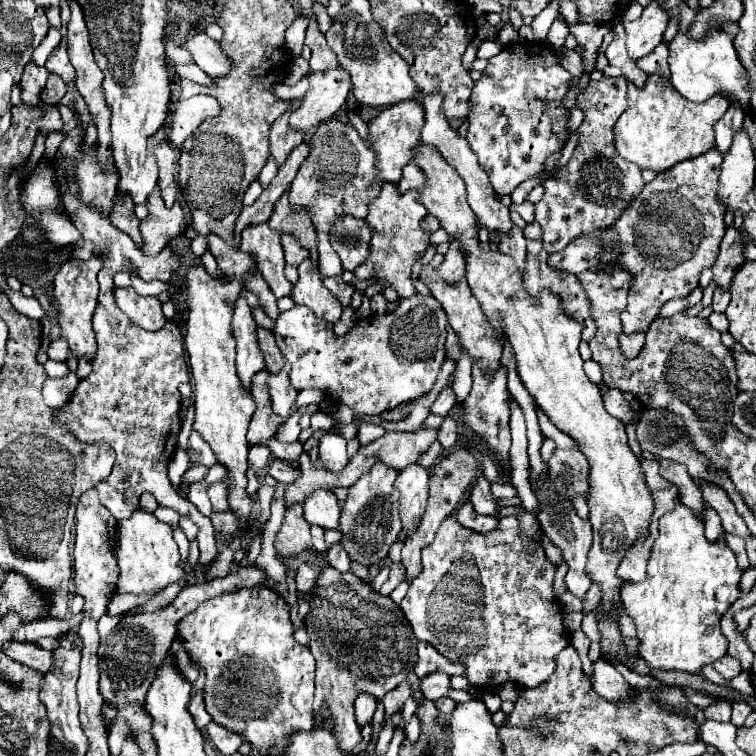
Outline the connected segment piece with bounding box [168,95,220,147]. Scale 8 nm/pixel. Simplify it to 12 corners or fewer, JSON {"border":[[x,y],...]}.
{"border":[[210,95],[178,101],[168,125],[170,145],[184,139],[220,111]]}

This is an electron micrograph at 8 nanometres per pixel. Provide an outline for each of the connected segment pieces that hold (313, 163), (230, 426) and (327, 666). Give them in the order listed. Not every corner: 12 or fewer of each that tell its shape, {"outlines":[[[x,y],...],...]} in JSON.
{"outlines":[[[324,121],[288,201],[310,211],[324,277],[342,275],[328,229],[366,217],[380,193],[374,153],[352,125]],[[186,277],[192,429],[228,469],[230,511],[248,531],[252,395],[230,331],[242,283]],[[324,567],[306,631],[316,717],[344,753],[354,697],[414,669],[410,623],[354,573]]]}

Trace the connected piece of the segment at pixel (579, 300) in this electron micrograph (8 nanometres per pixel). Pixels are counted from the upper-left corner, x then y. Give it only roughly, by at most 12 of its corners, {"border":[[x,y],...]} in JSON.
{"border":[[526,225],[524,285],[532,297],[556,293],[562,311],[582,323],[582,341],[596,325],[576,275],[548,267],[540,225]]}

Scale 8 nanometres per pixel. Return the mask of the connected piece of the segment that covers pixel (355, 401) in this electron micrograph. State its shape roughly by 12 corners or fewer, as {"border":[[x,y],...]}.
{"border":[[430,295],[337,337],[304,305],[273,329],[290,383],[356,415],[426,395],[446,359]]}

